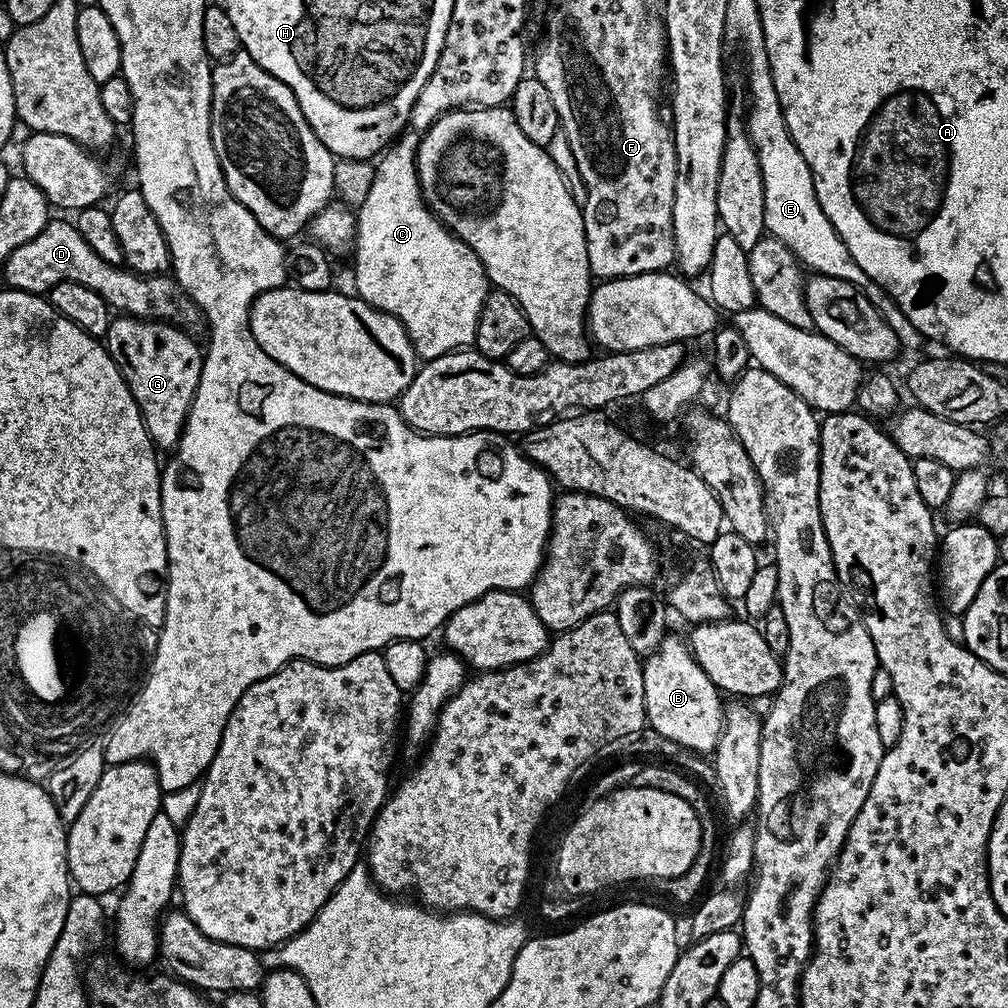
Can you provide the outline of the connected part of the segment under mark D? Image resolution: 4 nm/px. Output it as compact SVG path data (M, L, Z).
M49 219L48 225L37 236L7 256L2 268L3 283L23 292L47 294L54 286L58 286L58 282L82 282L82 286L90 286L94 294L102 294L109 309L117 313L138 316L142 320L162 320L185 330L193 330L202 324L200 307L180 289L171 275L141 276L127 267L102 262L102 258L98 258L98 254L86 246L86 238L78 234L71 219Z

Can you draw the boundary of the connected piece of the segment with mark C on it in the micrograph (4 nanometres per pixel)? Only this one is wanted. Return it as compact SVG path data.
M405 131L379 157L375 165L373 185L355 213L354 267L360 299L380 312L396 316L406 330L417 357L427 362L447 352L475 345L478 318L484 299L490 291L490 281L478 254L474 254L466 242L459 240L424 203L424 196L420 193L420 180L416 176L417 143L417 133Z

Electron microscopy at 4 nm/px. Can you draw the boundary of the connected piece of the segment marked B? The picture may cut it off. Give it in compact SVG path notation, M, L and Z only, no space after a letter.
M669 634L643 661L644 689L646 690L647 727L678 742L682 750L697 754L715 753L720 731L724 728L725 705L720 704L720 689L706 678L706 670L698 666L696 656L688 646L687 639L680 640Z

